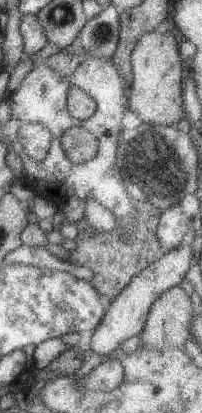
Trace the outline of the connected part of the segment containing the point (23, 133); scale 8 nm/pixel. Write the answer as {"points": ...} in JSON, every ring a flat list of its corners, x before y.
{"points":[[25,123,17,129,17,140,31,160,41,162,49,150,52,136,42,123]]}

